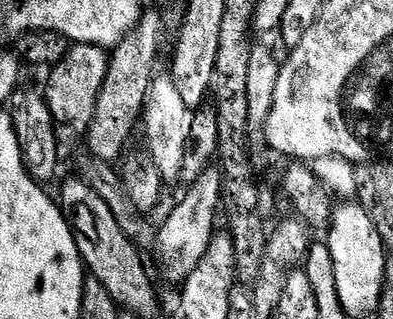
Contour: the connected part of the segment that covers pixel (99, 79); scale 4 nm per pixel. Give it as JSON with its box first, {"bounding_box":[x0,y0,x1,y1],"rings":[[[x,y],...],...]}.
{"bounding_box":[43,43,110,135],"rings":[[[77,43],[67,53],[66,59],[48,72],[50,75],[43,86],[43,94],[56,124],[67,125],[79,135],[86,132],[96,113],[97,99],[104,86],[109,61],[110,56],[102,46]]]}

